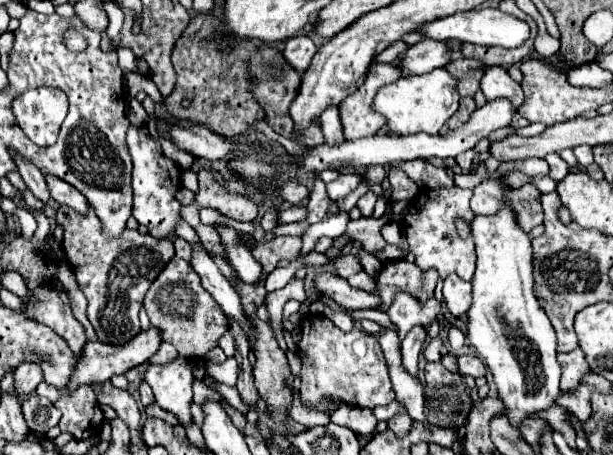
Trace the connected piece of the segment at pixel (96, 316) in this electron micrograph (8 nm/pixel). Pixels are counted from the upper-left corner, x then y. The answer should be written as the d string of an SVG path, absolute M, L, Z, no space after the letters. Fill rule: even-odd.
M60 206L56 214L64 228L62 250L76 274L76 282L88 298L88 320L104 344L126 344L140 332L138 312L150 284L164 270L166 262L174 258L172 240L158 240L138 230L126 230L120 238L108 240L100 232L100 222L94 210L80 216L68 206Z

